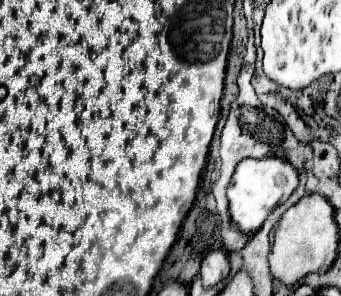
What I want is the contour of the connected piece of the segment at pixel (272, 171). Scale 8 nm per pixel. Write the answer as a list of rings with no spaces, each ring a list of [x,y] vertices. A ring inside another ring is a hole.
[[[264,157],[264,159],[242,159],[236,165],[232,181],[228,185],[230,217],[236,227],[244,233],[256,233],[266,217],[284,203],[298,185],[298,169],[284,157]]]

